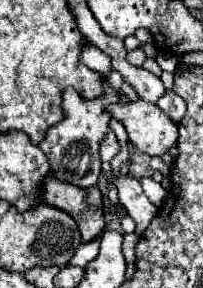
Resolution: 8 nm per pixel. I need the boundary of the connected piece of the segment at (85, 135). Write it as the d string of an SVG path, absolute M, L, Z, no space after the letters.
M104 77L104 93L98 99L82 99L82 95L78 95L78 91L74 91L74 87L64 91L64 95L62 95L64 119L54 123L46 131L46 137L38 145L44 151L44 155L48 157L48 163L52 167L56 179L72 183L82 189L96 185L96 181L100 177L100 165L102 165L100 143L106 137L108 121L110 121L110 115L106 115L106 105L112 105L116 101L120 101L120 93L116 93L110 87L108 77Z

